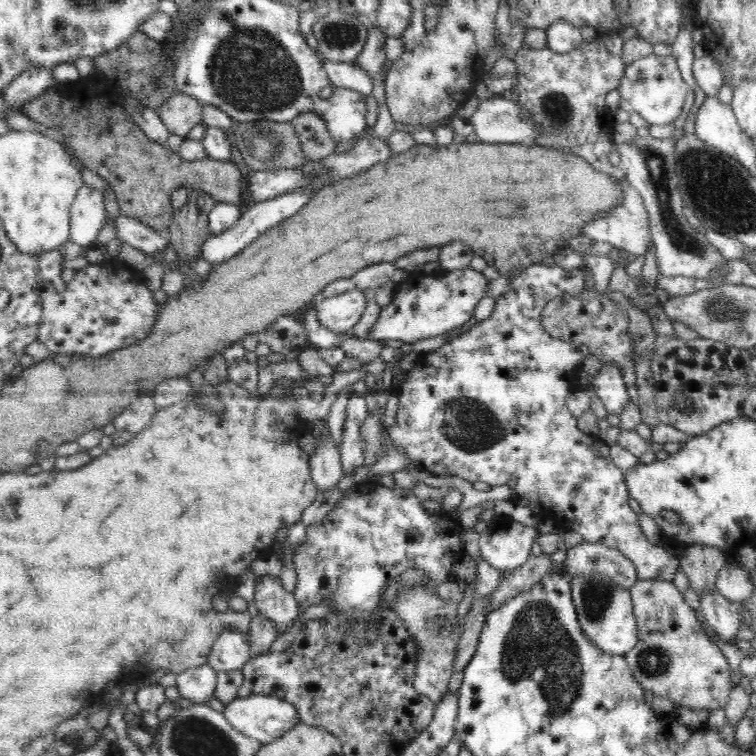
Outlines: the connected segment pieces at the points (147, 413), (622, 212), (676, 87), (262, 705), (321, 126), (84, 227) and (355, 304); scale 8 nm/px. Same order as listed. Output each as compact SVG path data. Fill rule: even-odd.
M140 396L140 400L130 404L130 408L120 414L120 418L114 418L113 424L116 429L127 430L136 436L151 424L157 413L158 408L152 396Z
M620 184L624 188L624 198L616 206L612 206L604 216L588 222L582 230L582 236L598 242L609 242L614 248L622 248L636 257L644 256L648 248L652 248L652 234L648 220L648 211L638 191L630 184Z
M670 54L642 56L630 64L625 64L624 76L617 92L628 101L635 114L642 116L651 125L670 125L680 116L684 100L690 89L683 80L676 59Z
M270 695L239 696L225 705L228 722L252 740L268 744L300 724L294 705Z
M304 112L294 116L291 123L301 142L301 149L307 162L320 160L335 152L337 143L331 140L326 123L321 116L313 112Z
M83 184L71 206L71 241L83 247L92 244L101 234L106 217L105 194Z
M356 288L330 298L318 297L314 302L322 326L332 332L348 332L366 312L366 295Z

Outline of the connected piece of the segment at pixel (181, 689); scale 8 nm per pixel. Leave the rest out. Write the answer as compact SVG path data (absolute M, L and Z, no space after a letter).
M202 664L198 668L188 668L177 676L176 687L179 696L193 700L197 704L205 704L214 698L217 672L208 664Z

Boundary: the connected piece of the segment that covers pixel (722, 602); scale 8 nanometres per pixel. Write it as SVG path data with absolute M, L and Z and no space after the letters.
M710 590L704 596L698 594L700 608L706 616L707 623L721 640L736 644L736 634L740 630L740 606L727 600L717 590Z

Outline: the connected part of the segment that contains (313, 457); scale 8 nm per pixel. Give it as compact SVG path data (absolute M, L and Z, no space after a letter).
M333 438L317 439L316 451L309 455L309 468L313 483L318 487L318 493L332 490L338 486L340 478L345 474L341 464L341 457Z

